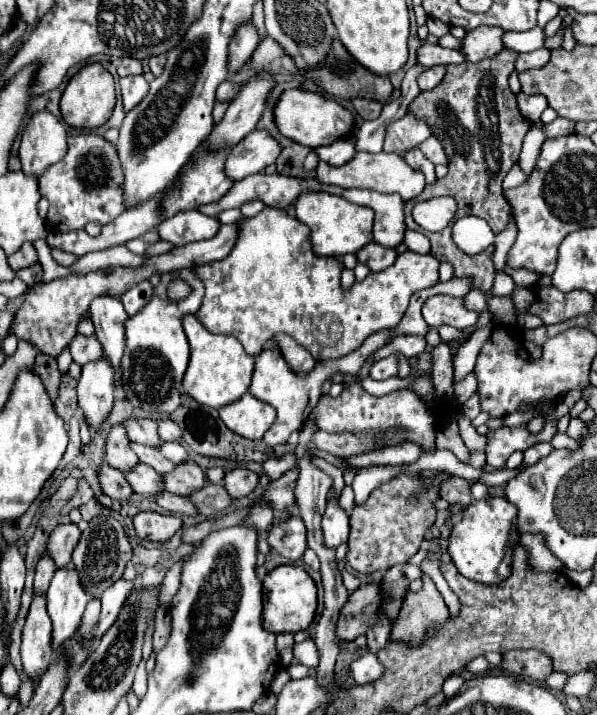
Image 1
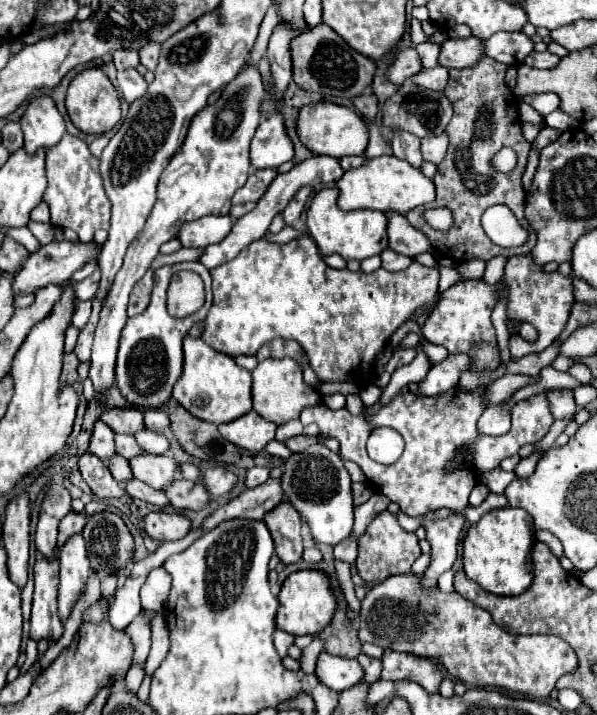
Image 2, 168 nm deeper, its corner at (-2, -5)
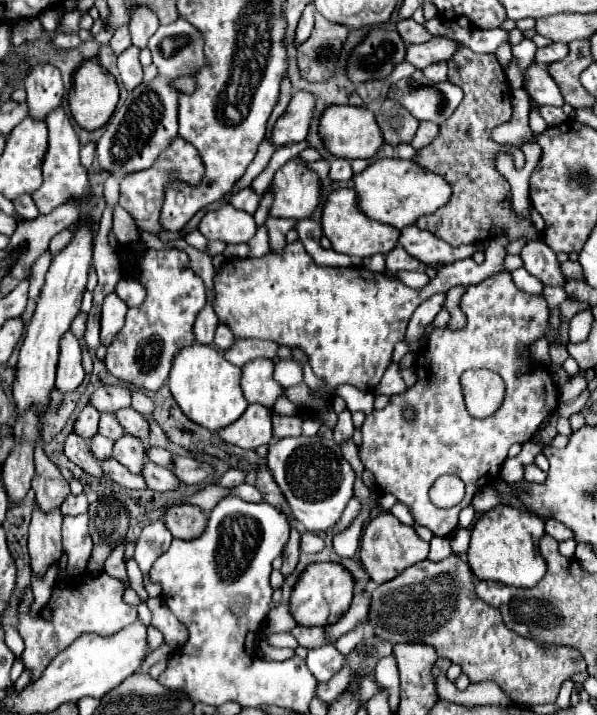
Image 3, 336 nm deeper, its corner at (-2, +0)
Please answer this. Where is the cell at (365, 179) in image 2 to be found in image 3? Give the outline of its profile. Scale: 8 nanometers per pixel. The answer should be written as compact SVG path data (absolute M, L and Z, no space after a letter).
M376 159L354 177L354 183L360 209L370 219L392 225L394 229L416 225L422 215L430 215L450 201L450 185L442 179L442 175L430 173L406 159Z

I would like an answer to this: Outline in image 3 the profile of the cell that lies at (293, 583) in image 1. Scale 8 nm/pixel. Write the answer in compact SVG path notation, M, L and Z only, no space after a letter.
M312 563L300 575L292 591L290 613L298 625L310 625L310 627L332 625L348 611L352 593L354 593L354 577L346 567L342 567L340 563Z

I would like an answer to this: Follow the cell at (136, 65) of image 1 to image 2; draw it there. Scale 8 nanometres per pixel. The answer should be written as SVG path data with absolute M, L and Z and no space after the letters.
M118 50L112 56L114 56L116 70L128 70L128 68L136 68L140 64L138 52L134 52L134 50Z

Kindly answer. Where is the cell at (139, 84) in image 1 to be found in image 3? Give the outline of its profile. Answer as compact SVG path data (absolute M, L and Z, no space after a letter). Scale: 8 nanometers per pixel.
M132 45L122 55L118 55L120 79L128 91L132 91L134 87L138 87L142 83L142 65L138 61L138 53L140 53L140 49Z

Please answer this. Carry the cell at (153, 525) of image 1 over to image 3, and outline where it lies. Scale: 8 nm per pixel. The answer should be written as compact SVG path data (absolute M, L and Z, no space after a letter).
M172 505L164 517L166 527L178 539L196 539L196 535L206 529L208 517L200 507L194 505Z

